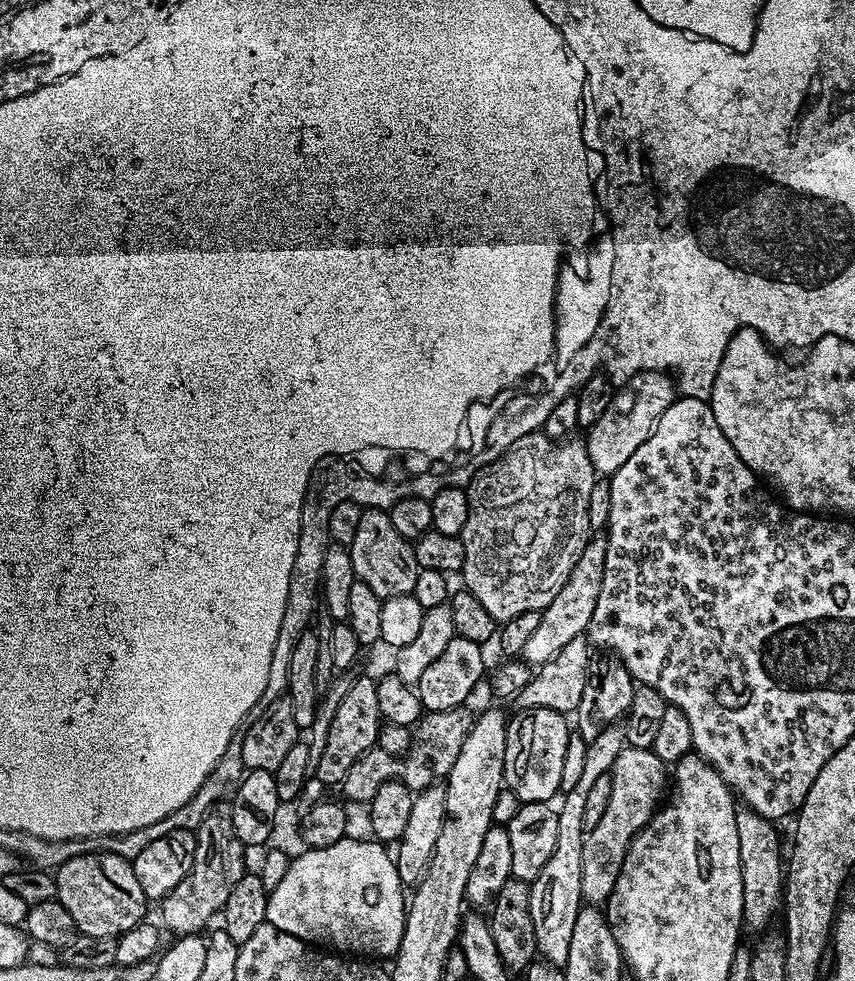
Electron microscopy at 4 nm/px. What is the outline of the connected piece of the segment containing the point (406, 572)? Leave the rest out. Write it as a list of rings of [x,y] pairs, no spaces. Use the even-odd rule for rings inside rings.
[[[364,508],[364,513],[361,521],[358,522],[358,531],[354,534],[354,542],[350,546],[350,551],[356,578],[366,582],[366,586],[370,586],[370,590],[374,590],[374,594],[378,594],[381,600],[386,601],[395,596],[412,595],[414,582],[418,582],[418,574],[421,569],[419,562],[416,561],[416,549],[410,541],[402,538],[402,534],[398,534],[398,530],[394,530],[394,522],[391,515],[385,509]]]

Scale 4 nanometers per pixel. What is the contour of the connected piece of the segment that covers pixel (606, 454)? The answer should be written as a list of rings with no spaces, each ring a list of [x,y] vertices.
[[[640,372],[616,392],[608,408],[597,418],[585,439],[591,465],[600,476],[611,476],[621,468],[622,463],[650,436],[656,428],[658,418],[676,399],[675,383],[663,372]]]

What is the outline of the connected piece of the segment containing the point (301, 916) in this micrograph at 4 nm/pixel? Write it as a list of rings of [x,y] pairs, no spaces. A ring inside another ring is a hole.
[[[345,838],[325,848],[305,847],[301,856],[293,855],[289,859],[282,882],[269,891],[267,923],[278,926],[278,930],[286,934],[294,934],[294,938],[305,940],[307,944],[323,946],[340,954],[347,953],[349,948],[352,951],[349,953],[364,958],[395,957],[404,933],[406,888],[400,882],[393,853],[388,853],[384,848],[387,847],[377,841],[352,841]]]

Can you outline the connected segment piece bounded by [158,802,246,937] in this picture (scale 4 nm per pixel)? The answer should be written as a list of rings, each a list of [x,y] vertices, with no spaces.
[[[221,802],[212,807],[202,818],[200,827],[195,829],[196,849],[194,850],[194,866],[190,866],[190,874],[170,890],[164,899],[159,901],[160,916],[164,919],[163,927],[176,932],[177,937],[191,936],[199,933],[212,919],[219,917],[226,906],[226,898],[230,898],[230,890],[238,886],[238,882],[246,875],[244,868],[244,852],[246,845],[234,834],[234,818],[232,805]]]

